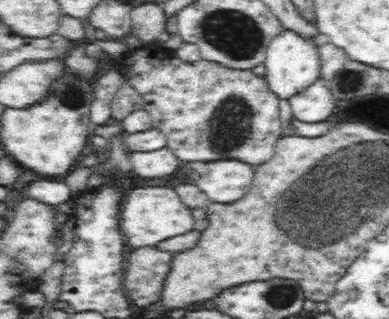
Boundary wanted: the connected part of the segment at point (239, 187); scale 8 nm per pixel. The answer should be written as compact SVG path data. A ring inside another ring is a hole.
M212 161L208 172L194 180L212 203L229 205L249 193L254 180L252 165L240 161Z

